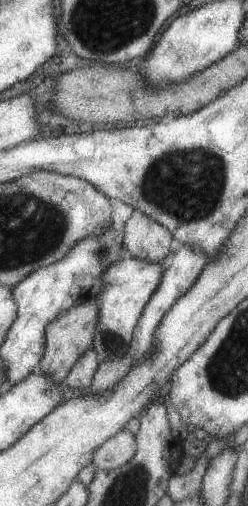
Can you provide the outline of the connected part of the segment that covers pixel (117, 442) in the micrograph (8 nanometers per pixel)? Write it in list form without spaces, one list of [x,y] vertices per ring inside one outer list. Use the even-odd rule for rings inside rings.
[[[125,429],[96,451],[93,464],[96,468],[110,471],[129,462],[137,451],[137,437]]]

